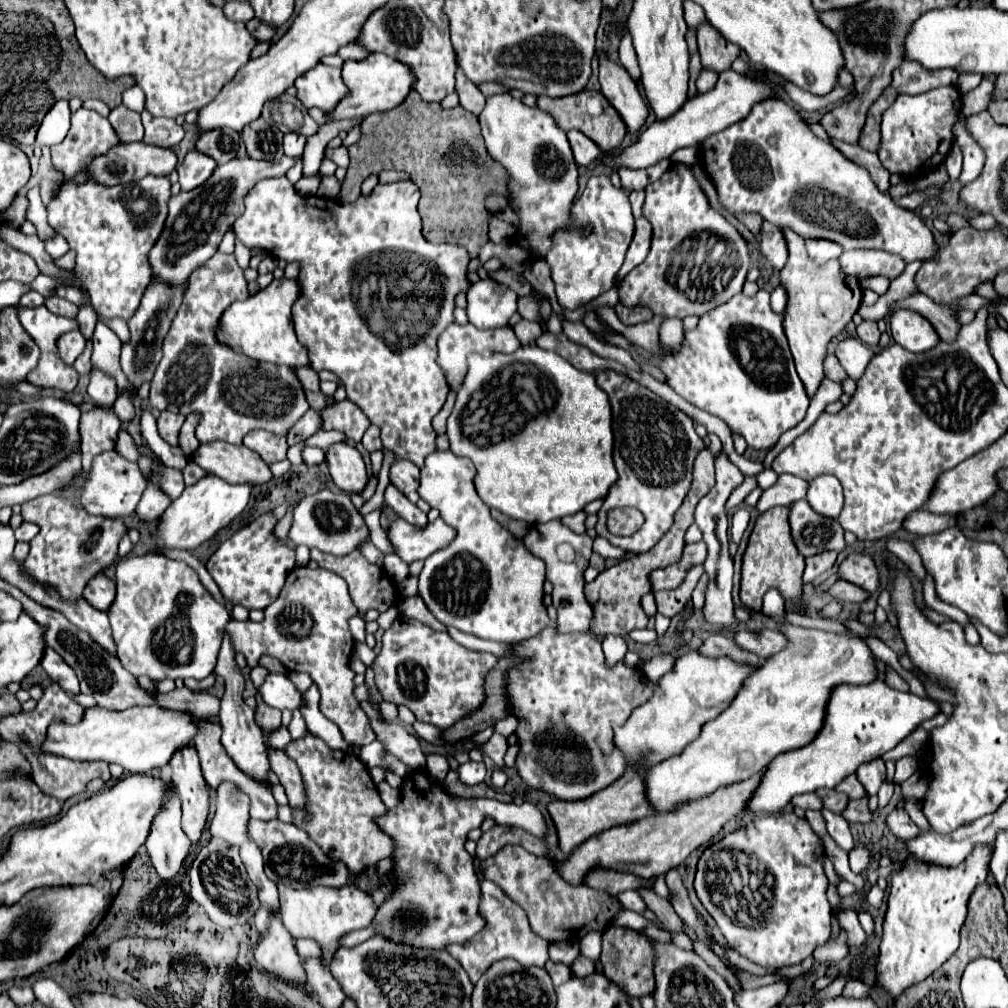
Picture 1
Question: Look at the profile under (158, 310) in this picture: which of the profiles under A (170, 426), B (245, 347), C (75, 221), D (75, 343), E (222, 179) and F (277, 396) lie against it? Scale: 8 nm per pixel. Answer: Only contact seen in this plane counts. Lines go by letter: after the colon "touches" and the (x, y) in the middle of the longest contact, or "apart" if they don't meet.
A: apart
B: apart
C: touches (140, 300)
D: apart
E: touches (167, 284)
F: touches (167, 331)

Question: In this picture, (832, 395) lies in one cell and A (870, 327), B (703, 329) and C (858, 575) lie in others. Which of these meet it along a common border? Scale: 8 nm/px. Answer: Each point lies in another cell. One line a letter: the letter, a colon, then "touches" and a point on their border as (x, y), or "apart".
A: apart
B: touches (792, 427)
C: apart

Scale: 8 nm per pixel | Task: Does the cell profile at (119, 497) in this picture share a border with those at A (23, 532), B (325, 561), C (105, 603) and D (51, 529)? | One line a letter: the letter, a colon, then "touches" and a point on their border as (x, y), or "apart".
A: apart
B: apart
C: apart
D: touches (99, 515)

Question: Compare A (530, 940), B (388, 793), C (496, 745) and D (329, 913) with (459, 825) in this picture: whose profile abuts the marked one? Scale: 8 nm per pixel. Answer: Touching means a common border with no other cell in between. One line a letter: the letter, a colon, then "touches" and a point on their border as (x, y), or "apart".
A: touches (480, 913)
B: touches (397, 801)
C: apart
D: touches (374, 916)

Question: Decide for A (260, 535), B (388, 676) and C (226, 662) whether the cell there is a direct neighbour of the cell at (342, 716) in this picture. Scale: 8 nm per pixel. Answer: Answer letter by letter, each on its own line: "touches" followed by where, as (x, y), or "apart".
A: touches (281, 589)
B: apart
C: touches (231, 642)

